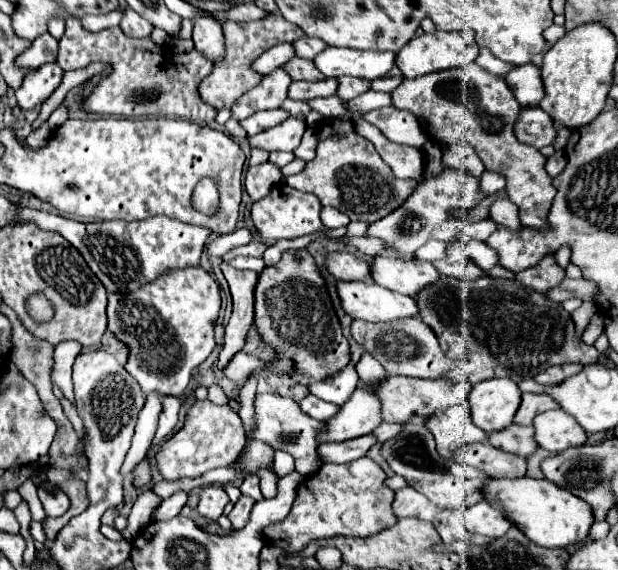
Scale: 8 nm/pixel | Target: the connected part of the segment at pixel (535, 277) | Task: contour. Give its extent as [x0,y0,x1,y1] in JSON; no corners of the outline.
[517,255,565,291]

